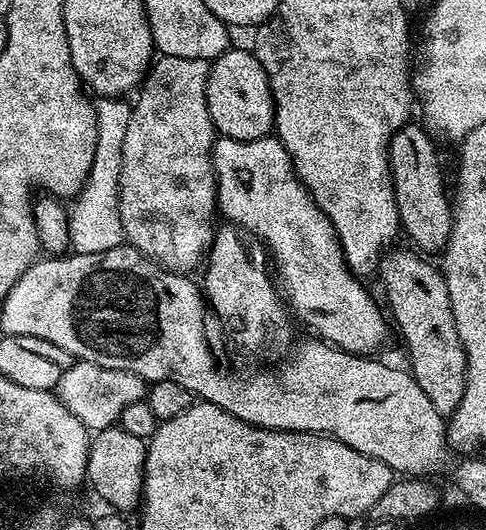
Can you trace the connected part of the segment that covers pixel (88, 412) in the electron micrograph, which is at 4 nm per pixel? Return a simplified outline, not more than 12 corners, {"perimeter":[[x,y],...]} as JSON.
{"perimeter":[[76,360],[57,396],[89,431],[112,428],[148,382]]}

